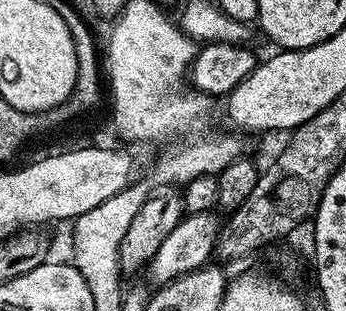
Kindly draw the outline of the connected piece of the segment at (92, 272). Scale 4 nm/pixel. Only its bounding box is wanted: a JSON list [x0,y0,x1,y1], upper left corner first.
[71,180,146,291]

